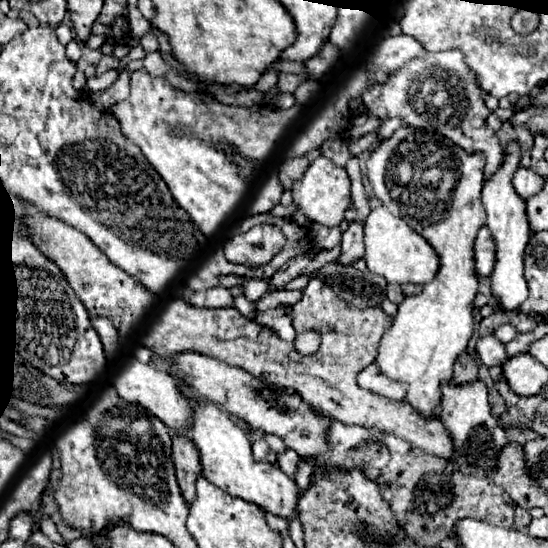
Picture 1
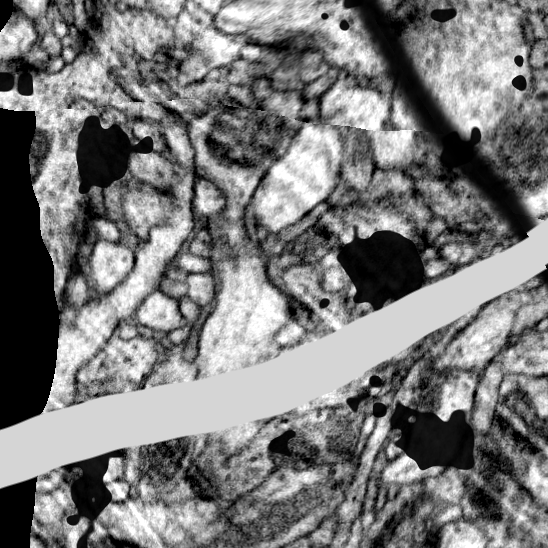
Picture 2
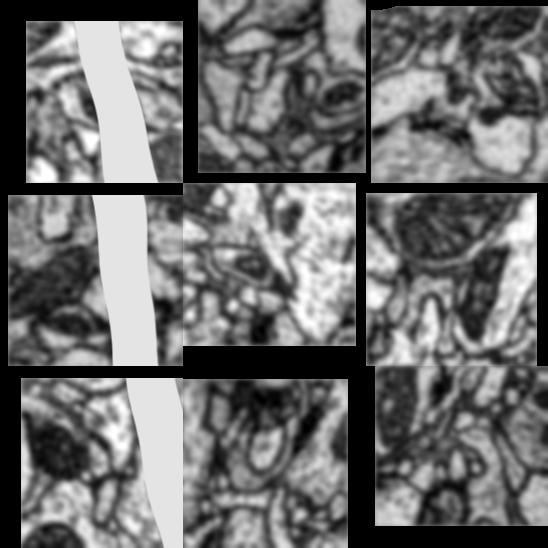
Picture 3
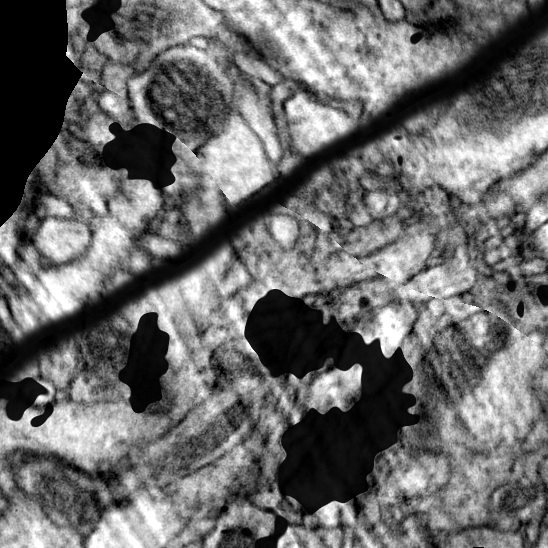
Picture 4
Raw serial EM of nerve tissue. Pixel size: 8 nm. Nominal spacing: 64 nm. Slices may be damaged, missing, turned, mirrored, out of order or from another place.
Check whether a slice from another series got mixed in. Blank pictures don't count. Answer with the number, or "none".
3

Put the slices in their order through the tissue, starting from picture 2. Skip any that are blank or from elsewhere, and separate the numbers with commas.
2, 4, 1

